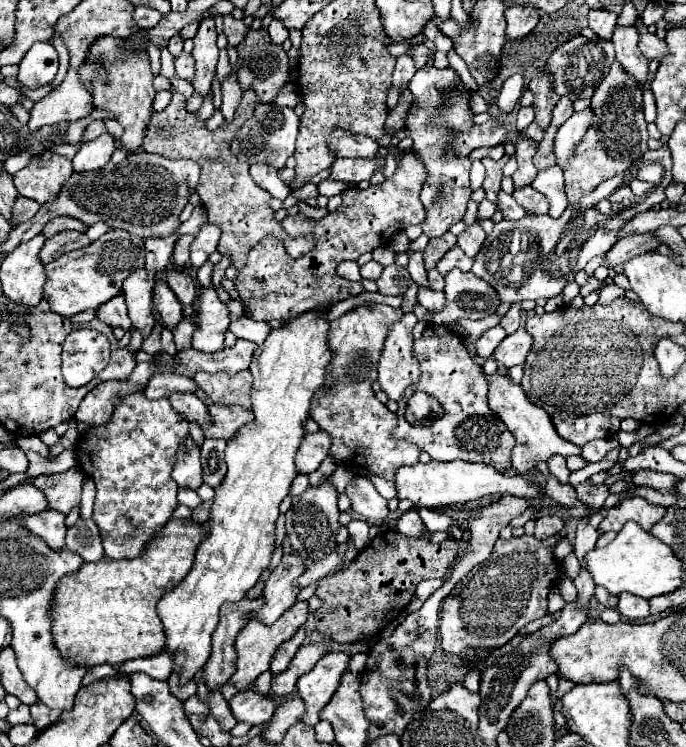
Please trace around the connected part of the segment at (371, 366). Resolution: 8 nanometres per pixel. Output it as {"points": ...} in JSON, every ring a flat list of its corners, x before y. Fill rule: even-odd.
{"points":[[389,305,357,307,343,317,329,323,327,345,333,353,327,365,327,383,315,393,309,417,313,417,321,431,329,433,329,455,337,457,343,465,359,465,375,475,395,481,395,471,403,465,415,465,419,461,419,449,411,443,391,441,391,429,395,429,397,415,377,401,371,385,377,381,377,365,383,351,389,329,403,317,401,309]]}

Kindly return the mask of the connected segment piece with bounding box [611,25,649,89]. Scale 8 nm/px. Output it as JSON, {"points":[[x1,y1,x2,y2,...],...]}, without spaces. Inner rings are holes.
{"points":[[617,27,613,33,613,47,615,47,615,59,621,63,621,67,639,83,641,89,645,89,645,81,649,77,649,59,641,55,637,41,639,33,631,27]]}

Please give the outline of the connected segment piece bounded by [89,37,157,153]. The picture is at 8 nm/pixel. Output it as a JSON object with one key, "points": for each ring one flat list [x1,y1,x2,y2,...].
{"points":[[103,37,103,39,95,41,95,45,89,51,89,57,91,59,97,59,97,57,103,59,101,63,107,69,109,83,95,83,91,93,95,99,95,107,113,113,113,119,123,125,121,147,127,153,135,153,141,149,145,129,147,129,149,119,153,115,151,105,153,105,153,97,157,91,153,87,153,73,151,73,147,55,125,55,123,45,125,45,123,39,111,39,111,37]]}

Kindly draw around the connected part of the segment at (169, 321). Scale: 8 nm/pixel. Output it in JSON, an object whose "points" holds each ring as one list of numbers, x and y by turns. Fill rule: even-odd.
{"points":[[159,281,155,283,155,289,153,289,153,305,155,305,155,311,159,313,163,325,167,329,173,329,181,319,181,303,177,301,175,293,169,289,167,283]]}

